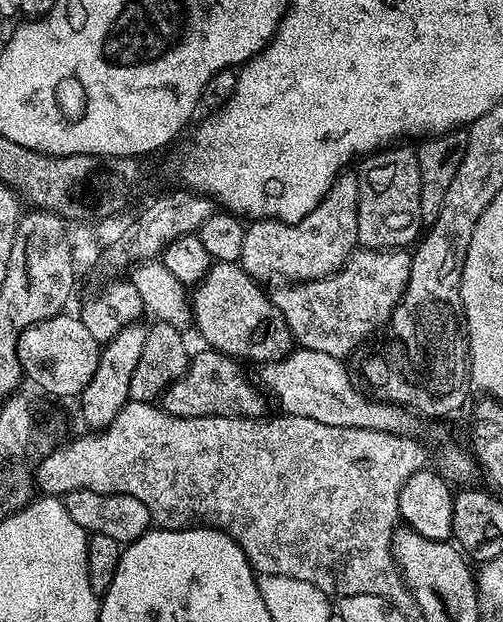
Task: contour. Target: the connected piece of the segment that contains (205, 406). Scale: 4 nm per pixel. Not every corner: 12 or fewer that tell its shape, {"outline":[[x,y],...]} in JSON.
{"outline":[[204,350],[161,392],[175,417],[262,418],[242,364]]}

